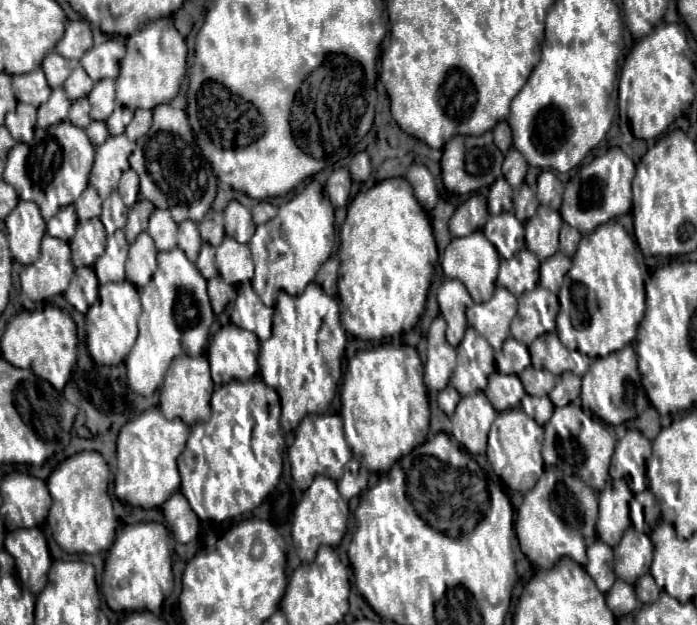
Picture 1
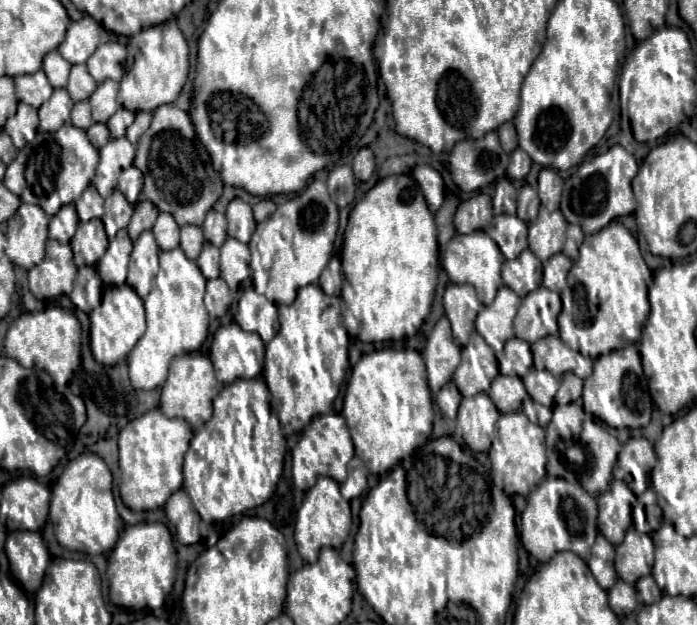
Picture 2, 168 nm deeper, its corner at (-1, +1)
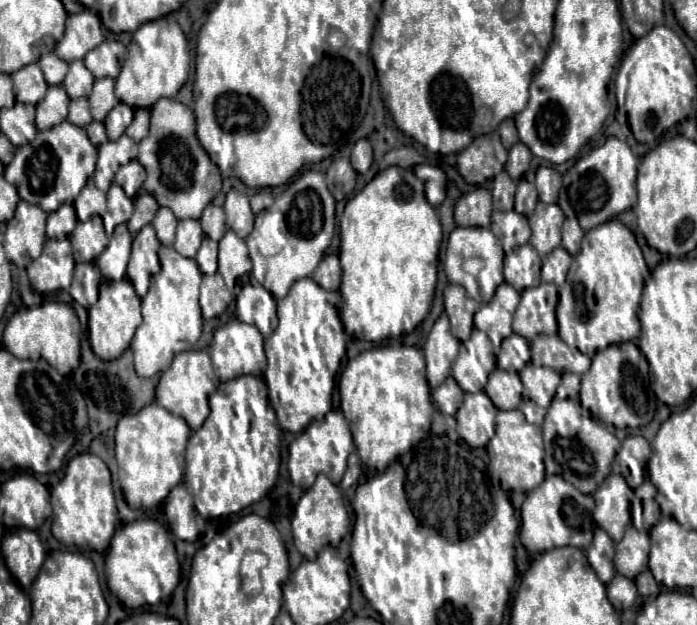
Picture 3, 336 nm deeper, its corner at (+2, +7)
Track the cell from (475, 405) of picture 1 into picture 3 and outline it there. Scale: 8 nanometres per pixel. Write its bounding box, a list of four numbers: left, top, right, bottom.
[457,392,497,446]

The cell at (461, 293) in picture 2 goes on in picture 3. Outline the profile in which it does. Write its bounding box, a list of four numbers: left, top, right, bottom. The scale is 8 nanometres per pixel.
[443,284,479,342]

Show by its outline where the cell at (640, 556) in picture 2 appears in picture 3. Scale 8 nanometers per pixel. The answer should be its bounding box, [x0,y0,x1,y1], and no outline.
[615,526,649,578]

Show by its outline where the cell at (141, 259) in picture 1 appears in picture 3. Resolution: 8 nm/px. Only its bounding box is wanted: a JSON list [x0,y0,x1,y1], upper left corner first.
[127,224,161,298]

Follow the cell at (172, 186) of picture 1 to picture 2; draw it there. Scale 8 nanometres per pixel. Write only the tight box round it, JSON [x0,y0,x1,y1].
[134,104,222,226]

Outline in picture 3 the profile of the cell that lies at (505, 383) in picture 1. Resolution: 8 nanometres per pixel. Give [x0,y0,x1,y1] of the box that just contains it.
[485,368,521,410]

